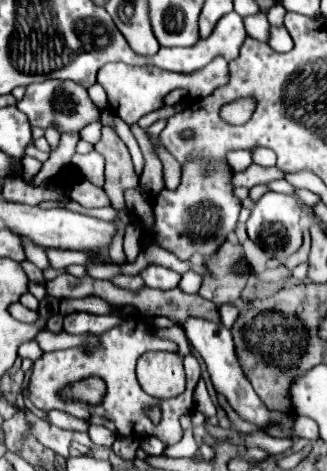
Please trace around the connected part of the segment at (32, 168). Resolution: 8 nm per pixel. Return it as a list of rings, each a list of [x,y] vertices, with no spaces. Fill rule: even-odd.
[[[26,156],[26,158],[22,160],[22,166],[24,166],[24,180],[26,180],[26,182],[32,182],[32,178],[34,178],[34,176],[40,172],[42,162],[38,162],[36,158]]]

